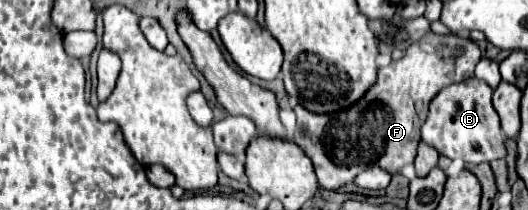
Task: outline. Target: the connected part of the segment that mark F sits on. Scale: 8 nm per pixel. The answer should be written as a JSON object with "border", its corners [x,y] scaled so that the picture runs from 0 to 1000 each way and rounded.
{"border":[[[814,148],[795,195],[780,205],[758,290],[742,290],[735,319],[716,329],[716,395],[663,519],[644,529],[636,548],[598,548],[598,538],[587,538],[576,510],[561,500],[557,529],[564,557],[564,605],[561,605],[557,671],[591,757],[606,890],[640,900],[640,890],[670,862],[682,814],[693,814],[697,795],[708,795],[708,786],[735,814],[739,833],[750,833],[750,824],[758,824],[758,805],[765,786],[784,776],[788,700],[795,671],[795,605],[803,595],[803,567],[811,548],[814,471],[837,414],[894,367],[898,319],[905,310],[909,281],[913,281],[913,252],[898,195],[875,186],[867,167],[826,167]]]}

